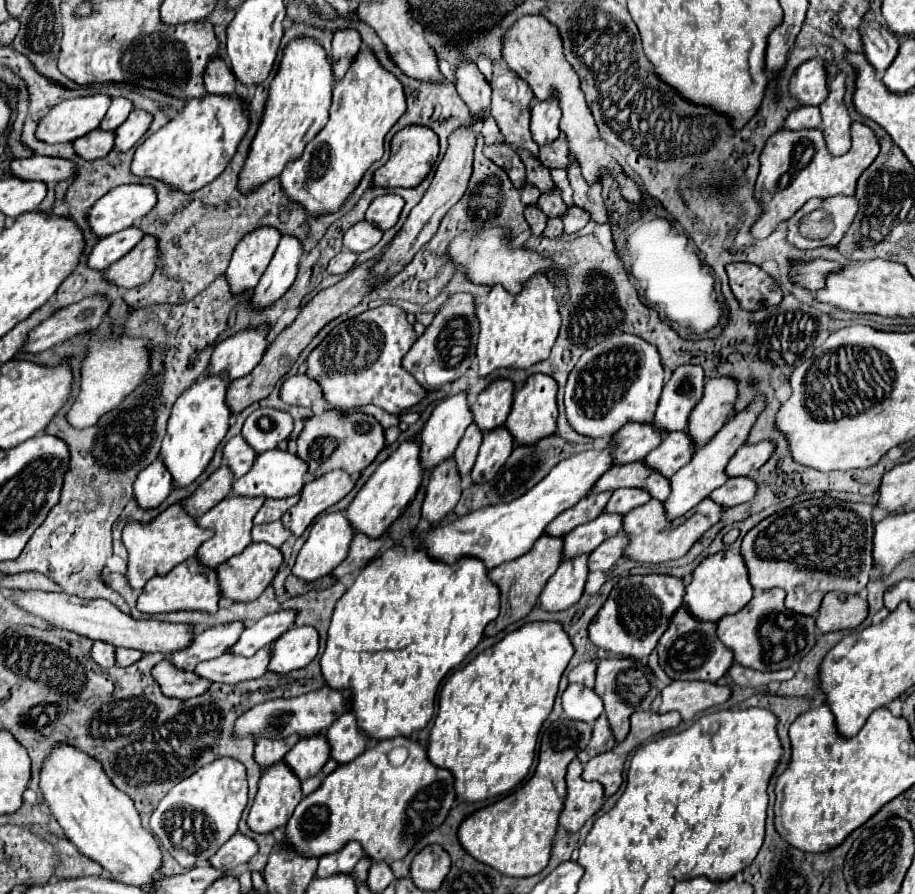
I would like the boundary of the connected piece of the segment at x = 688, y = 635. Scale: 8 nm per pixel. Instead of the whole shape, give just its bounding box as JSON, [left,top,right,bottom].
[658,607,732,681]

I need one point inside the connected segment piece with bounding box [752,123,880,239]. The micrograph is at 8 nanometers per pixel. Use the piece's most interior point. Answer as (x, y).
(795, 166)

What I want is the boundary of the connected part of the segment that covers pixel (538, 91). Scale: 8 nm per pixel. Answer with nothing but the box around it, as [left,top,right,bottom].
[502,15,642,203]

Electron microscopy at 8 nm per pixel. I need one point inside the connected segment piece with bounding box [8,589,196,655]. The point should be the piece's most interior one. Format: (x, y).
(95, 618)

